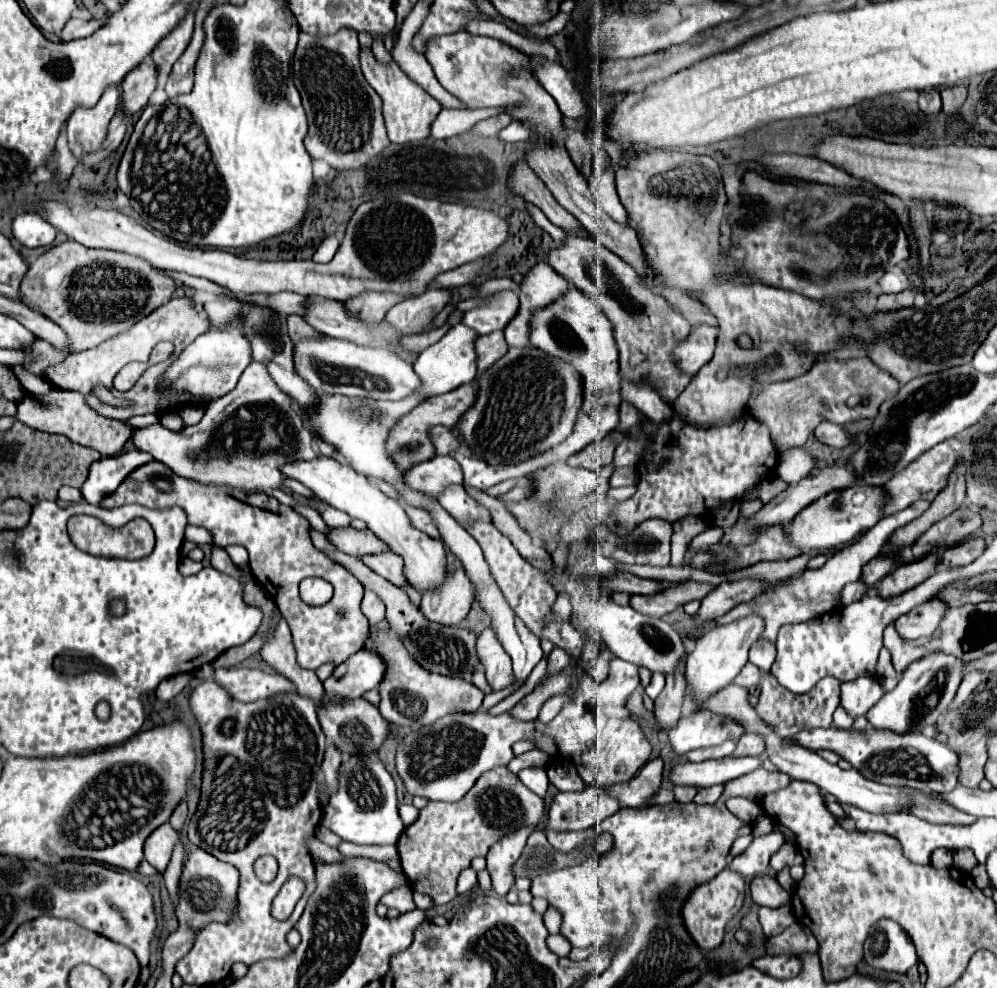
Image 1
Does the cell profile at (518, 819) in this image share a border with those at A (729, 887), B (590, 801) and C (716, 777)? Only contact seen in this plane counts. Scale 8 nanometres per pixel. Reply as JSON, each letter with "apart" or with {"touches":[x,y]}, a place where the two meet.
{"A":"apart","B":{"touches":[544,818]},"C":"apart"}

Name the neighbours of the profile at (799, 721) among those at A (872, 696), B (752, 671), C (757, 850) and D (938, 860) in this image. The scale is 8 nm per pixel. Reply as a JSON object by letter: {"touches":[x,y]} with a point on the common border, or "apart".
{"A":{"touches":[840,693]},"B":{"touches":[759,679]},"C":"apart","D":"apart"}

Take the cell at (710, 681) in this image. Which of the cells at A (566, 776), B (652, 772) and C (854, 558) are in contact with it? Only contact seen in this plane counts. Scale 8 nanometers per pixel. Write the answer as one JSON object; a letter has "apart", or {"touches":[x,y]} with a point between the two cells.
{"A":"apart","B":"apart","C":{"touches":[741,618]}}

